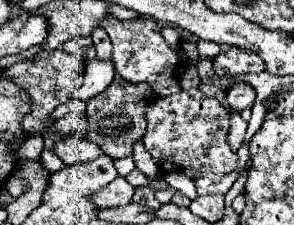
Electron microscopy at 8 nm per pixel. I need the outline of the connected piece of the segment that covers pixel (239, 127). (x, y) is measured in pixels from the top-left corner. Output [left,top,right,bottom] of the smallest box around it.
[229,112,247,150]

